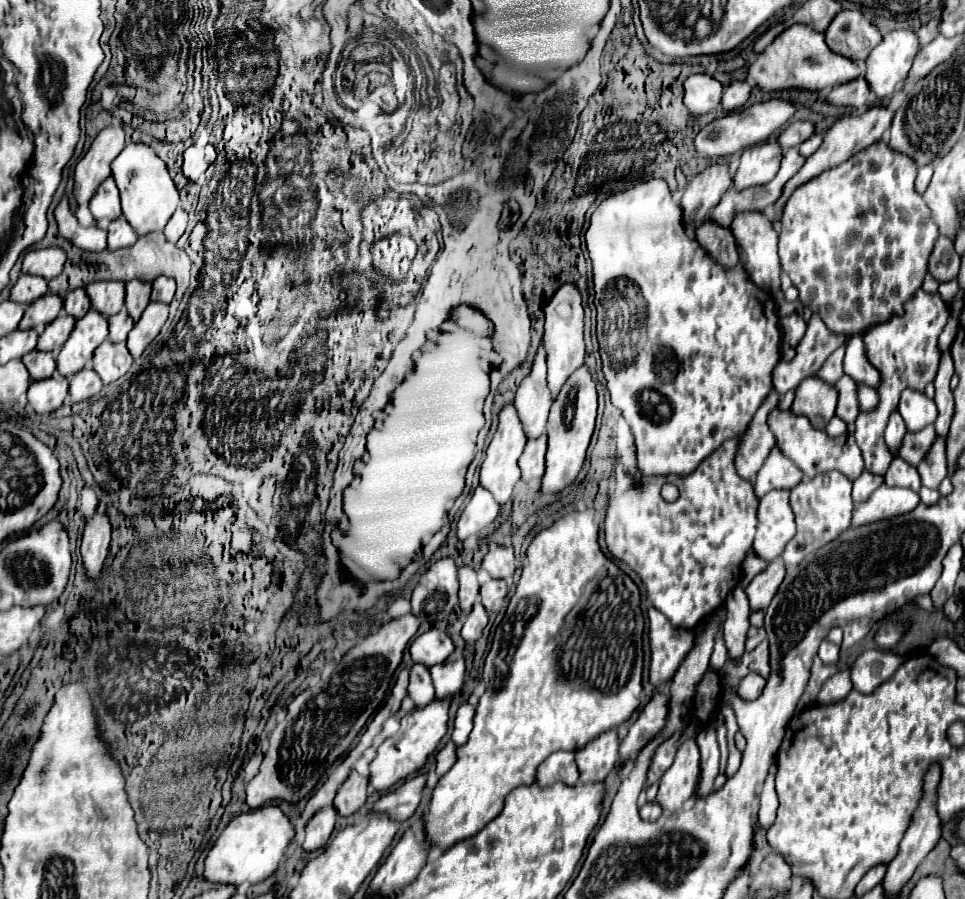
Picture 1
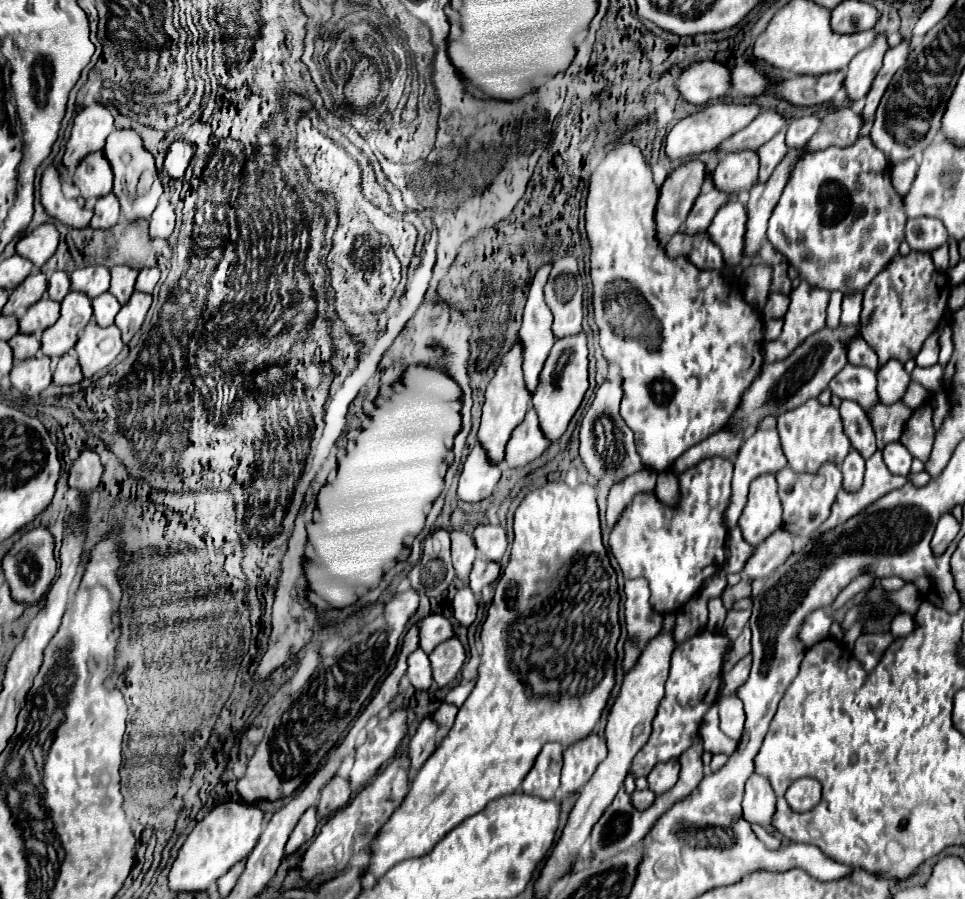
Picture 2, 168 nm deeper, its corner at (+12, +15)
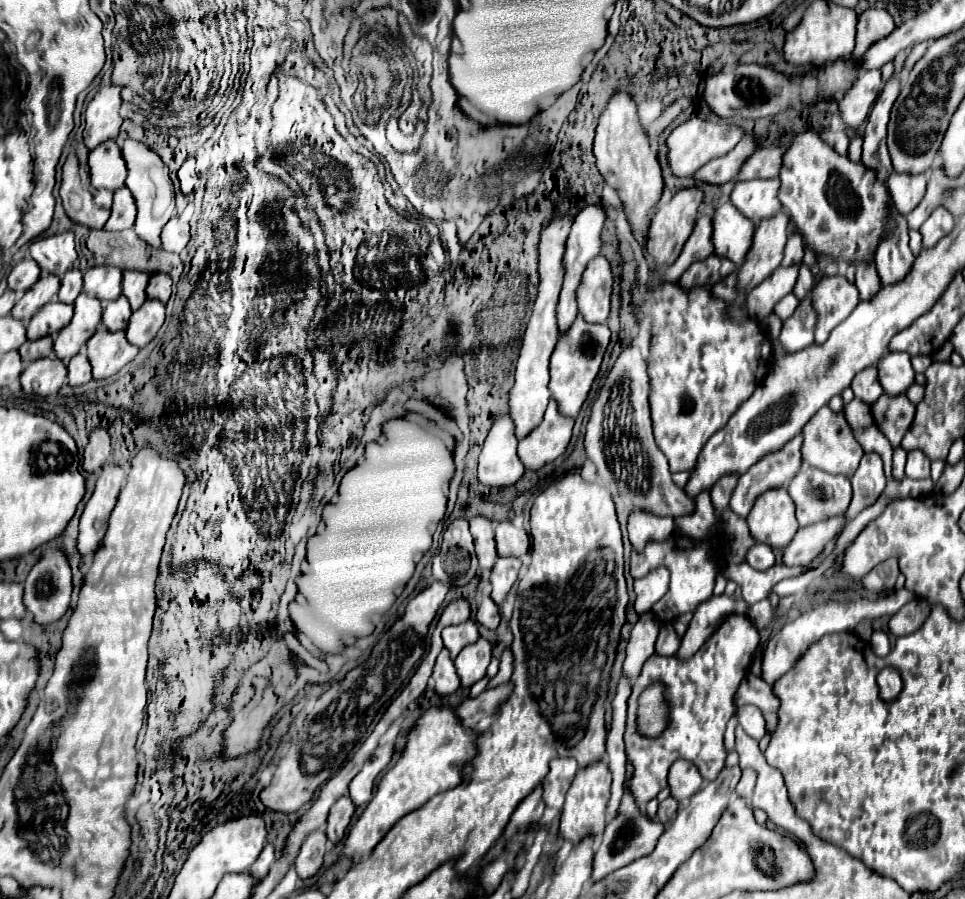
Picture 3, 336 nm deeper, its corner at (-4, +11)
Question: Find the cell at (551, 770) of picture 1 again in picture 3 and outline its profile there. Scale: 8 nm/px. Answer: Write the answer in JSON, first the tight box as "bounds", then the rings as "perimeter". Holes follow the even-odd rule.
{"bounds":[542,758,578,810],"perimeter":[[[556,758],[550,764],[550,772],[542,780],[544,786],[544,802],[548,808],[562,810],[566,792],[570,788],[570,782],[574,780],[574,774],[578,772],[578,762],[572,758]]]}

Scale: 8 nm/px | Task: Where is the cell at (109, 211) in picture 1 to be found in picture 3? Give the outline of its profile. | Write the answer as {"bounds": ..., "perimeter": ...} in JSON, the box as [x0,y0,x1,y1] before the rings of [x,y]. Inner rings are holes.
{"bounds":[90,140,126,190],"perimeter":[[[106,140],[94,150],[90,150],[90,178],[94,188],[116,190],[124,186],[126,180],[126,162],[114,140]]]}

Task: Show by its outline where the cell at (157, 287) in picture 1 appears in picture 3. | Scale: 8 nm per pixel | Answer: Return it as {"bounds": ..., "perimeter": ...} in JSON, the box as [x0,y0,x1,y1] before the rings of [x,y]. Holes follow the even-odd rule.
{"bounds":[146,274,172,304],"perimeter":[[[152,274],[146,286],[146,296],[166,304],[170,298],[170,286],[172,286],[172,278],[168,274]]]}

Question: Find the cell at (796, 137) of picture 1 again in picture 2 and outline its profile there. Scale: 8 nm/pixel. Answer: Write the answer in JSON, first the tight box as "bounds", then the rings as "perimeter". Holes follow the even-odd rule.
{"bounds":[722,110,786,152],"perimeter":[[[764,110],[756,120],[752,120],[750,126],[736,132],[732,138],[728,138],[722,148],[726,152],[738,152],[738,150],[758,150],[762,144],[766,144],[772,136],[776,136],[786,126],[786,118],[776,110]]]}

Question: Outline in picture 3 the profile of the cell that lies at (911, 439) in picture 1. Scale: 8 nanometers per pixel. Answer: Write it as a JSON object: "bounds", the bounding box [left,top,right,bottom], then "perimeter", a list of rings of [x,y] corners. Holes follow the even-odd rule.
{"bounds":[870,394,916,448],"perimeter":[[[882,394],[876,402],[870,404],[870,412],[880,432],[890,440],[892,448],[898,448],[900,440],[904,438],[904,432],[908,432],[912,424],[916,406],[908,400],[906,394],[900,396]]]}

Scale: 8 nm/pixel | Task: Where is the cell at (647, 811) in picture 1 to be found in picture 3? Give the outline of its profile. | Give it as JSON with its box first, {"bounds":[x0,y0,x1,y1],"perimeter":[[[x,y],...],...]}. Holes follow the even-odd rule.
{"bounds":[658,798,680,826],"perimeter":[[[668,798],[668,800],[660,802],[660,806],[658,806],[658,820],[660,820],[664,826],[668,826],[668,824],[676,818],[678,806],[680,806],[680,804],[678,804],[674,798]]]}

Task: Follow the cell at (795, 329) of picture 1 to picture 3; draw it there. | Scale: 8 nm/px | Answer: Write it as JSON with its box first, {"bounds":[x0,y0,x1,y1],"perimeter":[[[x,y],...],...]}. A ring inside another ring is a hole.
{"bounds":[774,294,800,320],"perimeter":[[[788,294],[774,306],[774,314],[778,314],[782,320],[786,320],[786,318],[790,318],[794,314],[798,304],[800,304],[800,300],[794,294]]]}

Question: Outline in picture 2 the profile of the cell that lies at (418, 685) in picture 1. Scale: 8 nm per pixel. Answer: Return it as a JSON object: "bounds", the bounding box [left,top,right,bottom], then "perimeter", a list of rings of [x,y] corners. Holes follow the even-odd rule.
{"bounds":[406,648,432,690],"perimeter":[[[418,648],[408,656],[408,670],[406,676],[410,678],[412,686],[418,690],[428,690],[432,686],[432,674],[430,674],[430,660],[428,656]]]}

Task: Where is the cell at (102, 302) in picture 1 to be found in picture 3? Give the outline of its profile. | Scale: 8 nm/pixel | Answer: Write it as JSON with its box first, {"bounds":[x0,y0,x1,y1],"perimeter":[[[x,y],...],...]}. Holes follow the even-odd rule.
{"bounds":[84,266,122,302],"perimeter":[[[96,266],[84,274],[84,292],[100,302],[116,300],[122,294],[122,270],[114,266]]]}

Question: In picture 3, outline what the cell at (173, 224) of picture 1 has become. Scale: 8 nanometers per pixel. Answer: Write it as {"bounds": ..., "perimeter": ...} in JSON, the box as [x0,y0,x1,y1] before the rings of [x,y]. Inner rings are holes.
{"bounds":[162,218,190,254],"perimeter":[[[172,218],[164,230],[162,230],[162,248],[166,252],[176,252],[180,254],[190,240],[190,226],[186,222],[178,222]]]}

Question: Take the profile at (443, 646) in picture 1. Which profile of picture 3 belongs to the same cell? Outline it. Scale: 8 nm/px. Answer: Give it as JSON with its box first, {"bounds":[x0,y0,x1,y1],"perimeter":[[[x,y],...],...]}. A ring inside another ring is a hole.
{"bounds":[442,620,480,658],"perimeter":[[[466,620],[466,622],[456,624],[456,626],[446,626],[446,628],[442,630],[444,646],[448,646],[452,658],[456,658],[458,652],[460,652],[464,646],[476,642],[478,638],[480,638],[478,626],[476,626],[476,622],[472,622],[472,620]]]}

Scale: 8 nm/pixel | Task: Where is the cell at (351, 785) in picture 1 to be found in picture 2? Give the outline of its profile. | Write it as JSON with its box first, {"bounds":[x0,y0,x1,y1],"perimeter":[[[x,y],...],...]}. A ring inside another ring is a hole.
{"bounds":[318,776,350,818],"perimeter":[[[334,776],[320,792],[320,802],[318,802],[318,816],[324,818],[336,810],[340,810],[342,806],[348,804],[350,800],[350,780],[344,776]]]}

